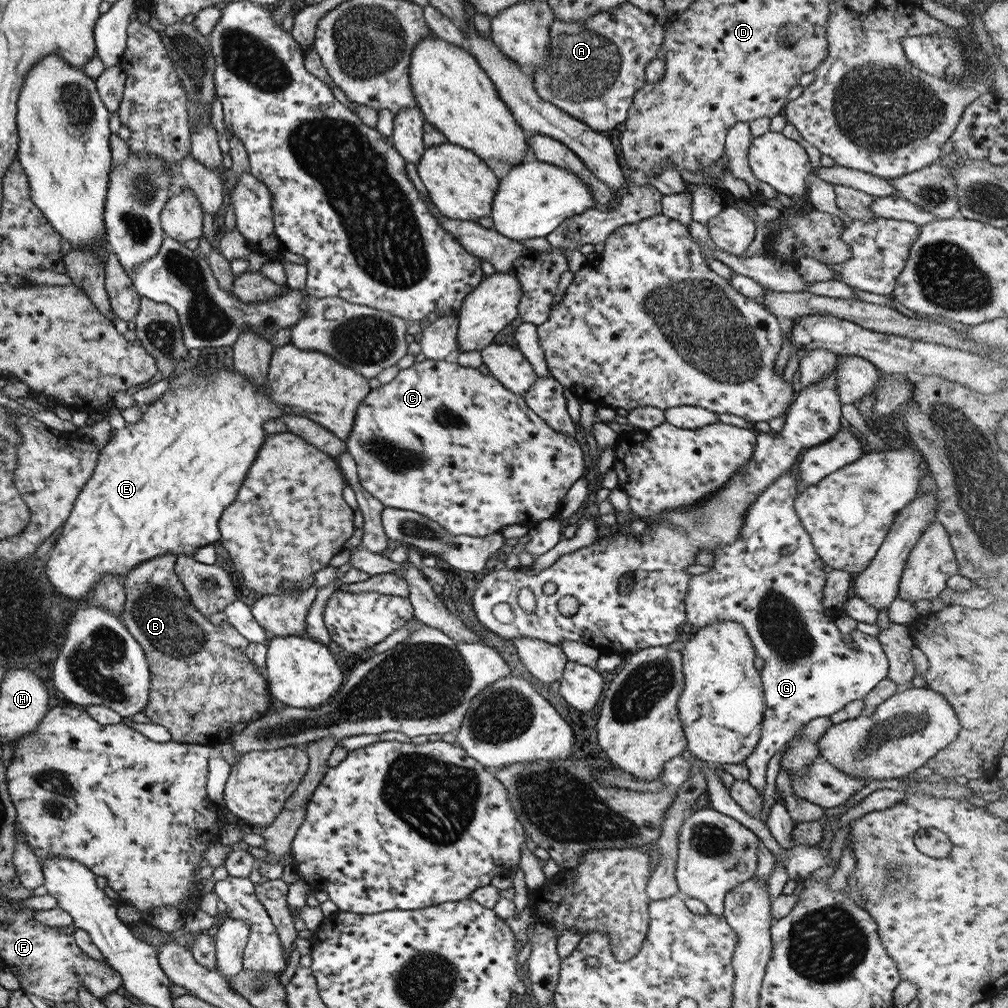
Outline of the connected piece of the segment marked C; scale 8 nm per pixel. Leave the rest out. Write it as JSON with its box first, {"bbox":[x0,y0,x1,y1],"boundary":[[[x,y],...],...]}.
{"bbox":[344,358,588,537],"boundary":[[[451,358],[448,360],[424,359],[421,362],[414,362],[408,368],[399,369],[391,382],[370,389],[369,394],[357,405],[352,429],[344,443],[346,454],[349,454],[356,464],[359,484],[384,507],[422,514],[429,520],[440,524],[451,535],[479,537],[497,533],[509,524],[521,524],[530,529],[540,520],[554,517],[557,514],[560,509],[560,501],[565,493],[583,474],[585,467],[588,467],[585,450],[579,447],[576,438],[576,436],[567,436],[549,428],[544,420],[527,408],[522,396],[509,392],[491,376],[483,376],[476,368],[459,366]]]}

